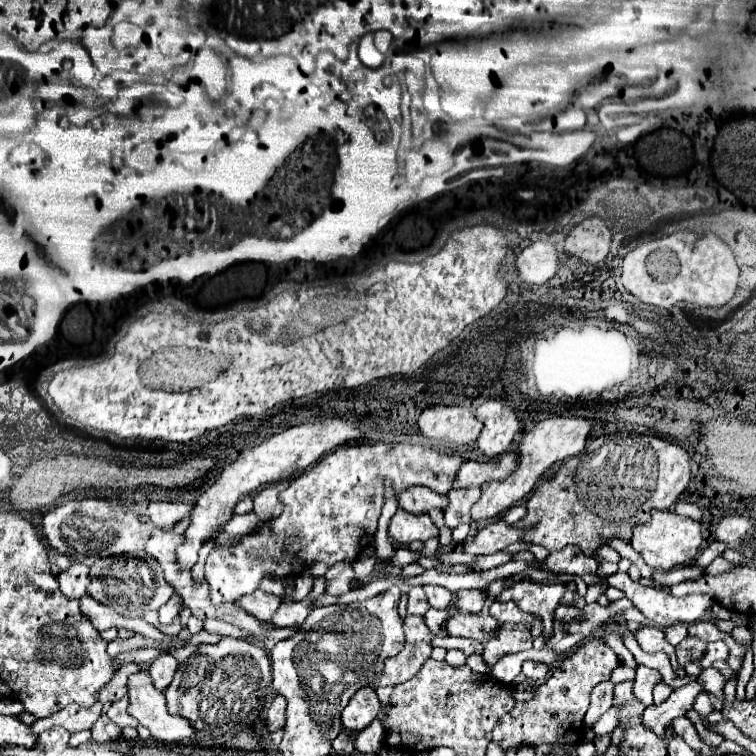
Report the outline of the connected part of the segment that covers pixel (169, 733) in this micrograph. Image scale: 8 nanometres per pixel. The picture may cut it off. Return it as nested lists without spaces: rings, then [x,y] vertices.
[[[146,669],[128,677],[128,713],[148,727],[156,741],[172,743],[194,737],[194,727],[184,717],[174,717],[166,709],[162,691],[156,691]]]

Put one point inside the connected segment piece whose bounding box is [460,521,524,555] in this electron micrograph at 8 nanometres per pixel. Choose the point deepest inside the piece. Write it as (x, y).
(495, 536)

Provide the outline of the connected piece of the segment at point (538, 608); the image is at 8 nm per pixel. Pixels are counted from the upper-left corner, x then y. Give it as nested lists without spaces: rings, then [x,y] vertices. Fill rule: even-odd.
[[[526,581],[526,583],[518,583],[514,587],[503,590],[495,600],[516,601],[524,612],[540,617],[544,625],[544,635],[546,639],[550,639],[552,637],[552,611],[558,607],[558,601],[564,595],[564,591],[566,591],[564,583],[538,585],[534,581]],[[540,595],[542,595],[542,601],[540,601]]]

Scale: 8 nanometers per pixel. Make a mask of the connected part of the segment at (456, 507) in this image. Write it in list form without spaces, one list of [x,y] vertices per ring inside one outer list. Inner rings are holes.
[[[452,489],[448,491],[448,507],[444,511],[444,521],[448,527],[456,527],[458,523],[470,523],[470,507],[480,499],[480,489]]]

